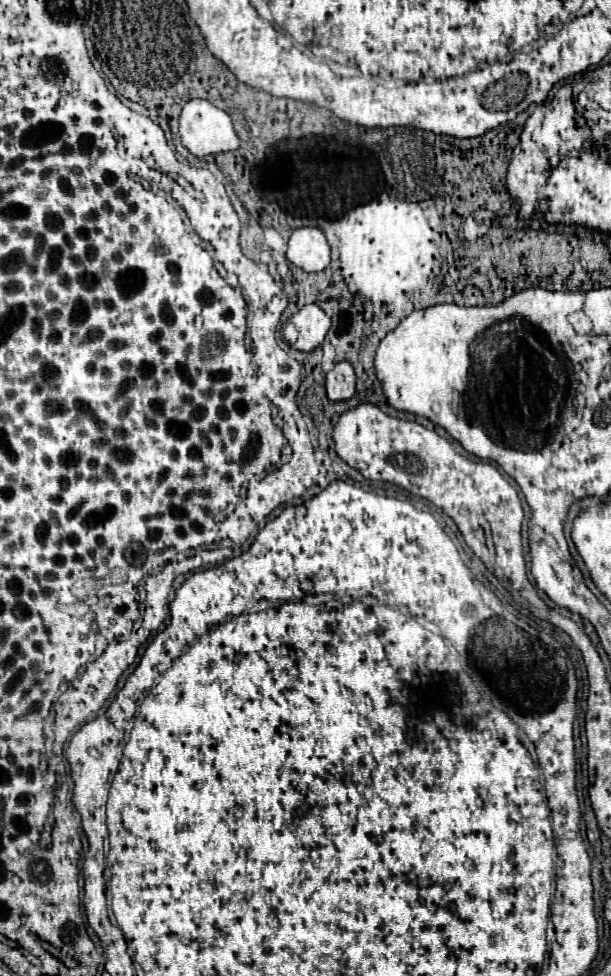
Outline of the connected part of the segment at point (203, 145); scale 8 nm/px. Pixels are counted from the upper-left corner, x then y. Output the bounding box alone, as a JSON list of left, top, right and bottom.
[180,99,240,157]

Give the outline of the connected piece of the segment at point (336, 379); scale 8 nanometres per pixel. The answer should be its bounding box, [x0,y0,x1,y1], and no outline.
[326,361,356,401]

